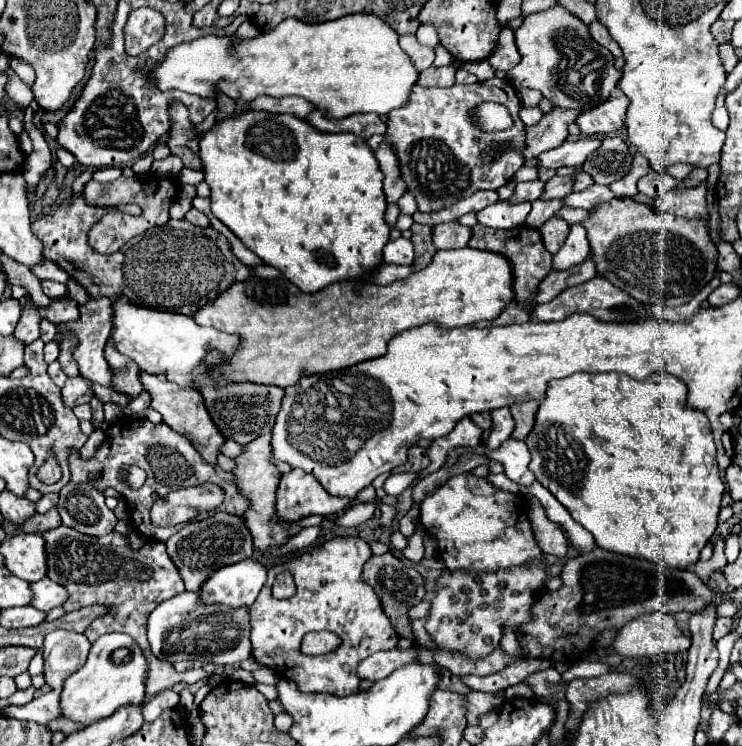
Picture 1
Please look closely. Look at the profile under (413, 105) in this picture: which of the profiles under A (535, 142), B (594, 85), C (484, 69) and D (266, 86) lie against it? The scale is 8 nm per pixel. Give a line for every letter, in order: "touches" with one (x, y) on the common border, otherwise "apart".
A: touches (523, 144)
B: touches (511, 83)
C: touches (486, 80)
D: touches (406, 100)

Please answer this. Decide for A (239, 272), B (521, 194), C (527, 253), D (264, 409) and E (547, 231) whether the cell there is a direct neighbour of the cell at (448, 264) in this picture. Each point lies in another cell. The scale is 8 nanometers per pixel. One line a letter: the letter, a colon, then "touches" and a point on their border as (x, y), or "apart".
A: touches (218, 294)
B: apart
C: touches (506, 259)
D: touches (253, 383)
E: apart

